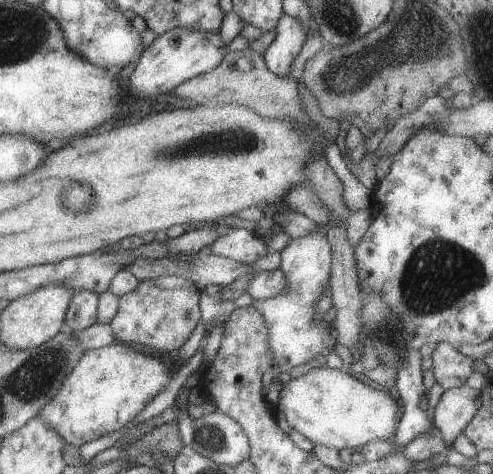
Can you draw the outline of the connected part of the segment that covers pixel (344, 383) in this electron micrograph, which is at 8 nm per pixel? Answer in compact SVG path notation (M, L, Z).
M318 367L282 385L279 400L273 405L276 412L282 412L289 425L314 445L361 450L373 440L388 441L397 429L397 401L392 399L388 389L366 386L340 369Z

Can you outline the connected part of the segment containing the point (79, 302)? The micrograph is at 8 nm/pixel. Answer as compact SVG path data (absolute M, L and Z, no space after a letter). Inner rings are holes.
M78 291L67 314L67 328L81 331L98 320L99 295L92 291Z

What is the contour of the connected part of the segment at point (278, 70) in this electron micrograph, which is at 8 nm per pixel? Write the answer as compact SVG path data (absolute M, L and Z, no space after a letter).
M286 14L278 19L276 38L266 49L263 57L266 66L276 76L287 78L291 71L292 63L297 59L308 33L298 19L293 19Z

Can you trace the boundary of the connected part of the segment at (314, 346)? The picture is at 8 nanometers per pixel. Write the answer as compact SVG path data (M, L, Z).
M320 226L317 231L308 233L303 237L292 237L284 249L280 251L280 268L286 275L289 290L284 295L278 295L266 300L255 299L252 306L264 317L269 330L269 345L274 355L274 364L280 366L282 372L289 374L290 370L307 363L318 355L327 356L334 350L336 335L330 321L320 322L314 320L316 316L316 303L323 296L325 284L331 274L332 251L327 237L327 229Z

